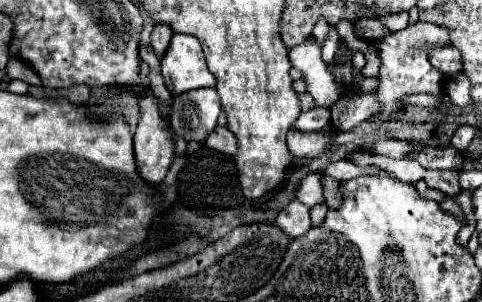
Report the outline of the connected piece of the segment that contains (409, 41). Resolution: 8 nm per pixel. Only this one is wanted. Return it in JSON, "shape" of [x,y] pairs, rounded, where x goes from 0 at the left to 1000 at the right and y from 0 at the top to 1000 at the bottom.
{"shape":[[[863,76],[863,83],[846,83],[838,103],[822,103],[805,123],[780,136],[780,149],[788,162],[793,222],[788,222],[788,248],[784,248],[788,295],[776,315],[797,348],[797,368],[772,394],[776,407],[805,407],[805,394],[830,368],[830,321],[855,315],[855,308],[905,308],[905,315],[917,315],[917,328],[921,328],[917,354],[938,348],[925,315],[925,275],[921,275],[925,255],[892,215],[884,169],[880,169],[884,149],[929,156],[929,96],[892,83],[892,76]]]}

